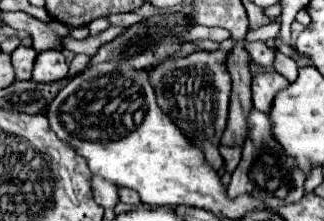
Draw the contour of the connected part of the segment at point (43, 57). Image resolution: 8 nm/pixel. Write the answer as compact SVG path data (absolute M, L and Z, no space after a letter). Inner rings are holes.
M41 52L37 56L35 62L35 70L33 70L33 80L35 82L59 82L63 78L67 78L69 74L69 66L63 58L61 52Z

